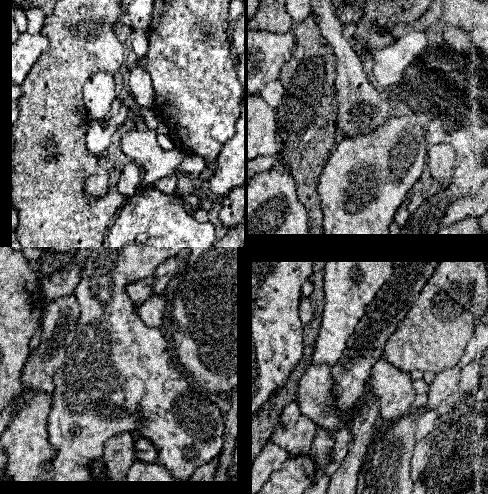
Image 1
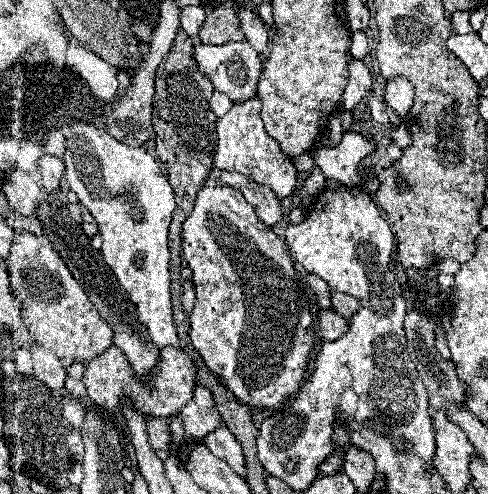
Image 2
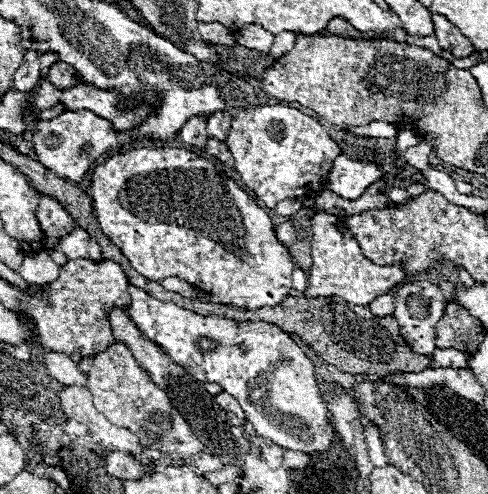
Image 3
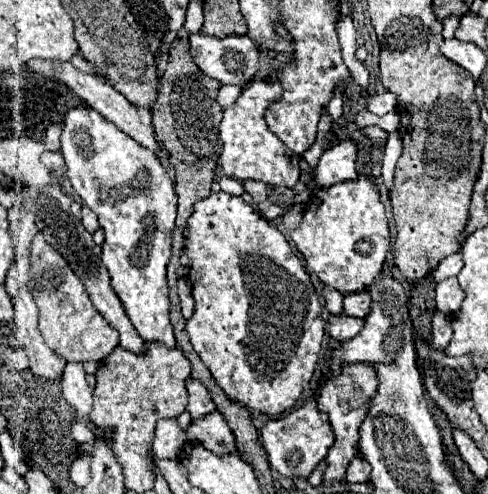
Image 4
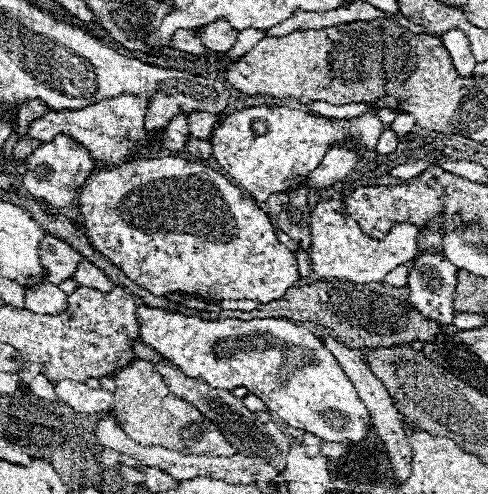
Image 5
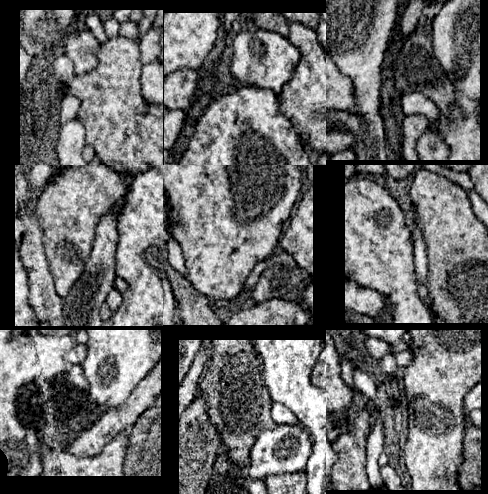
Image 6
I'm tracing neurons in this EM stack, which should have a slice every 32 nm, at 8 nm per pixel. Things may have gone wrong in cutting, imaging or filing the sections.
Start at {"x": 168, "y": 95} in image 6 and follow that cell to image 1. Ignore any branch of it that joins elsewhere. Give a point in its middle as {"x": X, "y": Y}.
{"x": 272, "y": 457}

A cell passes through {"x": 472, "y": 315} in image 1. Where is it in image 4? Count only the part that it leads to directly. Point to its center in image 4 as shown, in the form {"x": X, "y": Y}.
{"x": 69, "y": 325}

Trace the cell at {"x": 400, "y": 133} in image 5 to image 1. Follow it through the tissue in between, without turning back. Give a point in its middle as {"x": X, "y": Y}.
{"x": 99, "y": 138}

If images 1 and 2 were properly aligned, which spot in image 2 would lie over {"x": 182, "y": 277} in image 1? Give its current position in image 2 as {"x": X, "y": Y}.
{"x": 298, "y": 291}

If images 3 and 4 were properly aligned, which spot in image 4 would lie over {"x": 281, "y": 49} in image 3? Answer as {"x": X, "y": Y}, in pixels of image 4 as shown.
{"x": 444, "y": 266}

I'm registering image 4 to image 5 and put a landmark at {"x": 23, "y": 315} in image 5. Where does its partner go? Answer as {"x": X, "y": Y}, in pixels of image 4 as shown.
{"x": 151, "y": 459}

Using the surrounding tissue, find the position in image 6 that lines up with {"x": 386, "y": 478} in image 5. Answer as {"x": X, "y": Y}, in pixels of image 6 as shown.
{"x": 65, "y": 434}

